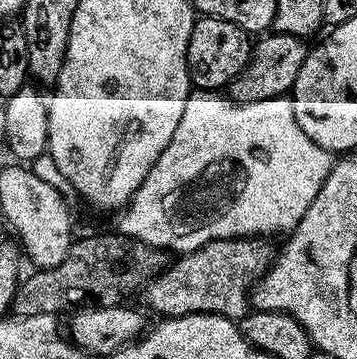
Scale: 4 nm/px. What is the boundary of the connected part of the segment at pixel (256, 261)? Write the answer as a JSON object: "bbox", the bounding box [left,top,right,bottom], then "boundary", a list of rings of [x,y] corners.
{"bbox":[144,237,271,321],"boundary":[[[257,237],[223,239],[220,243],[208,243],[206,247],[184,252],[145,284],[144,306],[170,319],[184,315],[221,315],[224,319],[240,321],[251,310],[251,287],[248,282],[245,284],[245,275],[256,276],[271,262],[271,251],[269,255],[261,243],[264,242]]]}

